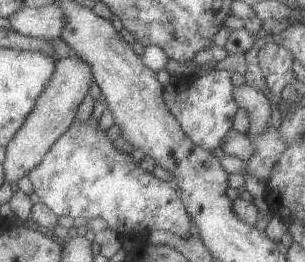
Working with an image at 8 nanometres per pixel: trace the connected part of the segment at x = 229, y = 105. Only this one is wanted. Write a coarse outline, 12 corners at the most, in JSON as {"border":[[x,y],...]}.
{"border":[[231,71],[170,82],[165,99],[186,134],[224,146],[241,109]]}

